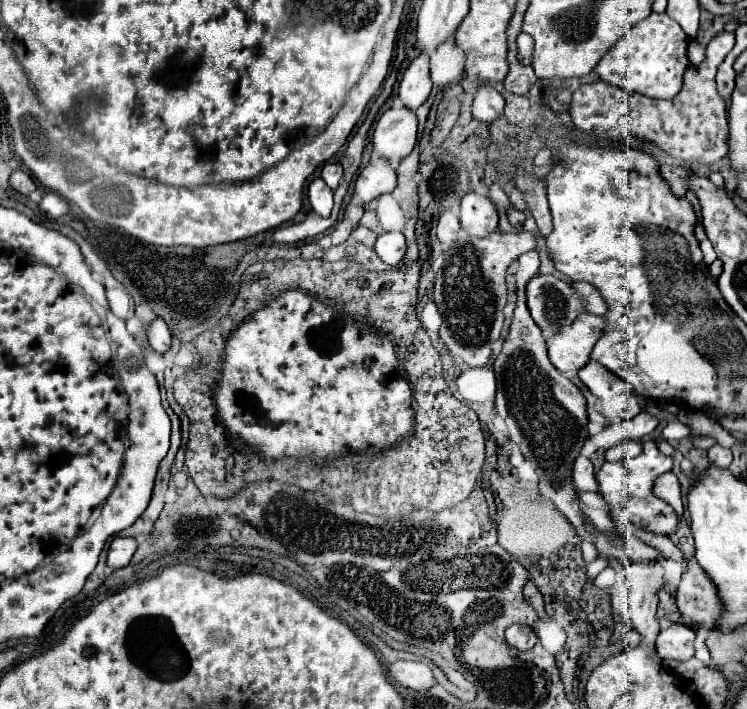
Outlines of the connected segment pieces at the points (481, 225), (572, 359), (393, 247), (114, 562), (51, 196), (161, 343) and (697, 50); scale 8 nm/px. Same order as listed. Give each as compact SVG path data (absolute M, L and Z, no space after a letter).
M475 192L461 198L461 228L469 236L487 236L497 230L497 208L495 204Z
M581 312L569 330L547 338L547 352L551 364L561 370L579 370L589 362L589 352L601 336L605 320L601 316Z
M383 232L375 240L375 252L389 266L397 266L405 256L405 238L401 232Z
M117 536L113 538L111 546L109 546L109 556L107 556L107 564L111 568L125 568L133 554L135 554L135 548L137 548L137 542L135 538L125 538L125 536Z
M43 192L43 198L39 202L39 210L47 216L47 218L59 218L63 214L69 212L69 206L67 206L67 200L61 198L59 194L55 192Z
M155 318L149 326L147 326L147 340L151 344L153 350L157 352L167 352L171 346L171 332L165 324L165 320Z
M693 40L693 42L689 44L687 56L689 56L689 62L691 62L691 66L695 66L695 64L701 64L701 62L703 62L703 58L705 58L705 48L703 48L703 46L701 46L697 40Z

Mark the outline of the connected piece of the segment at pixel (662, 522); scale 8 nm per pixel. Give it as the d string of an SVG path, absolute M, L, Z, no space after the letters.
M643 442L643 452L635 458L625 458L621 462L605 462L597 472L597 492L603 496L609 508L609 518L613 522L613 530L627 528L627 522L639 522L647 532L657 536L673 536L679 530L677 512L663 500L651 494L653 480L659 472L669 472L673 468L673 460L665 456L655 442Z

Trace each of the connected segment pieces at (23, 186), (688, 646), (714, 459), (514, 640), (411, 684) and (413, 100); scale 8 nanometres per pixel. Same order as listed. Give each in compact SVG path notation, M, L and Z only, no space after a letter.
M17 168L17 170L13 170L13 174L11 174L11 188L17 190L17 192L21 192L21 194L25 194L25 196L29 196L37 186L35 186L35 182L31 180L29 174L25 174L21 168Z
M671 624L657 636L657 654L663 660L689 660L693 656L695 632L685 624Z
M715 444L709 452L707 452L707 456L709 456L709 464L711 466L729 466L731 464L731 450L727 450L727 448L723 448L723 446L719 446L719 444Z
M515 624L515 626L509 626L505 630L505 640L509 646L513 646L515 650L531 650L535 644L537 644L537 634L533 632L531 626L525 626L525 624Z
M393 662L389 666L389 674L401 686L417 692L429 692L435 684L433 670L425 662Z
M417 56L403 74L399 84L399 102L409 106L409 110L417 110L431 92L431 78L429 78L429 56Z

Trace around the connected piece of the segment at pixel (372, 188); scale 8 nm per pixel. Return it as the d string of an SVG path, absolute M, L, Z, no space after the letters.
M371 158L371 162L361 170L361 174L355 180L353 198L367 204L387 192L393 192L395 186L397 176L391 162L385 162L383 158Z

